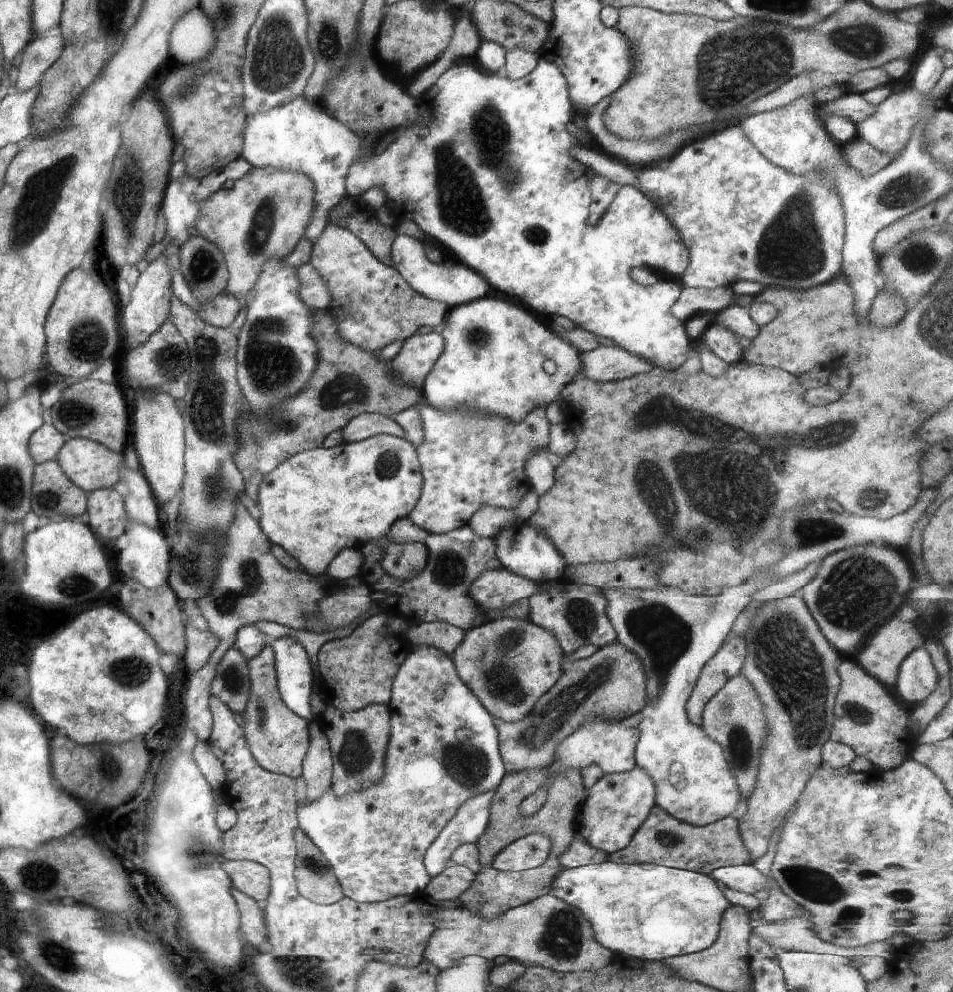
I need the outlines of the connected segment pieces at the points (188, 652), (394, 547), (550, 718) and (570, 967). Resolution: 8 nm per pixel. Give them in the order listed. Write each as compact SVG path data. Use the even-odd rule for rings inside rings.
M185 625L185 656L186 671L190 674L204 668L212 652L218 646L218 638L212 631L200 630L193 625Z
M387 434L350 443L342 440L330 448L319 446L314 450L294 454L264 476L257 500L260 506L259 525L271 544L284 548L310 576L325 574L340 550L350 546L361 547L364 542L374 542L384 552L382 568L398 580L412 580L426 566L426 546L422 542L390 542L388 532L396 520L406 518L414 510L422 486L423 476L416 447L408 440Z
M620 642L604 646L588 658L568 661L564 665L564 672L558 678L558 682L544 696L540 696L540 700L536 702L532 712L528 716L524 716L520 722L504 723L502 719L493 717L494 726L498 731L499 751L505 774L522 772L522 770L530 770L530 768L540 771L550 768L554 758L556 758L558 744L568 734L572 734L584 722L584 718L596 716L596 718L608 720L608 718L632 716L646 706L646 696L648 696L646 694L646 676L644 676L642 664L640 664L638 656L632 654L630 650L626 650L626 646L622 646Z
M548 893L528 902L522 904L518 908L510 908L508 912L504 912L502 916L494 918L494 920L486 920L480 914L468 912L464 908L444 908L443 910L436 910L432 914L434 918L434 932L426 942L426 950L424 950L424 960L431 962L438 970L450 968L454 964L458 964L464 956L482 956L486 960L490 960L486 966L492 967L493 961L498 957L507 957L518 961L524 967L536 966L552 969L554 971L561 971L564 973L575 973L576 971L602 971L611 964L613 951L607 949L601 944L597 944L592 936L582 936L582 928L590 930L590 922L587 918L580 920L578 925L578 916L580 910L574 908L571 904L563 902L552 893Z

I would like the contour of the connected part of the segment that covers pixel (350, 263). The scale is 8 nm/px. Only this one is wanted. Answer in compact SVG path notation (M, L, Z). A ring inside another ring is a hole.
M326 225L322 234L318 236L318 240L312 244L312 255L309 262L314 266L314 270L324 278L324 282L334 298L327 310L336 320L340 338L350 342L352 346L358 346L360 350L378 352L388 344L392 344L394 340L405 341L414 335L420 326L432 326L436 332L442 332L446 326L451 307L444 302L436 302L436 300L430 300L430 298L414 292L394 266L383 265L350 230Z

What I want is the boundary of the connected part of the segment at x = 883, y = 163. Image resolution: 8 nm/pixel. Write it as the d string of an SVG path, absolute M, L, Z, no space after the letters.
M856 138L852 142L848 142L842 152L846 162L856 172L862 174L862 178L870 176L871 174L878 174L880 170L884 170L894 158L890 158L884 152L878 152L872 144L864 141L863 139Z

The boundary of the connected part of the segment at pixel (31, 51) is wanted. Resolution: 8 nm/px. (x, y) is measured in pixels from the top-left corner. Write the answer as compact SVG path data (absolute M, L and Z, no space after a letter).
M50 30L46 34L32 38L22 52L22 60L18 66L18 78L13 88L18 92L28 92L40 82L43 76L63 54L63 34Z

